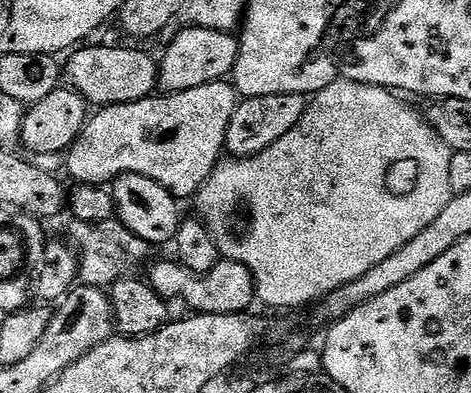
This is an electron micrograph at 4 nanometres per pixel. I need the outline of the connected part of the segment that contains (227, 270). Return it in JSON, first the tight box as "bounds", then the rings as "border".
{"bounds":[148,259,255,315],"border":[[[220,259],[216,267],[212,267],[212,271],[195,275],[177,260],[156,261],[149,266],[149,269],[151,268],[148,274],[150,286],[171,302],[183,301],[190,308],[187,310],[208,315],[236,315],[247,312],[251,308],[250,304],[255,304],[252,271],[248,271],[244,263]]]}

